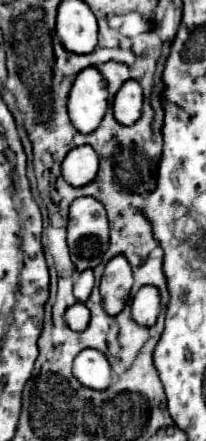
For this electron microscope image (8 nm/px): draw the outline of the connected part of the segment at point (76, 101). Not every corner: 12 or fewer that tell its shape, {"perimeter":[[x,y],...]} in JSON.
{"perimeter":[[93,67],[75,79],[67,101],[73,127],[93,133],[109,93]]}

